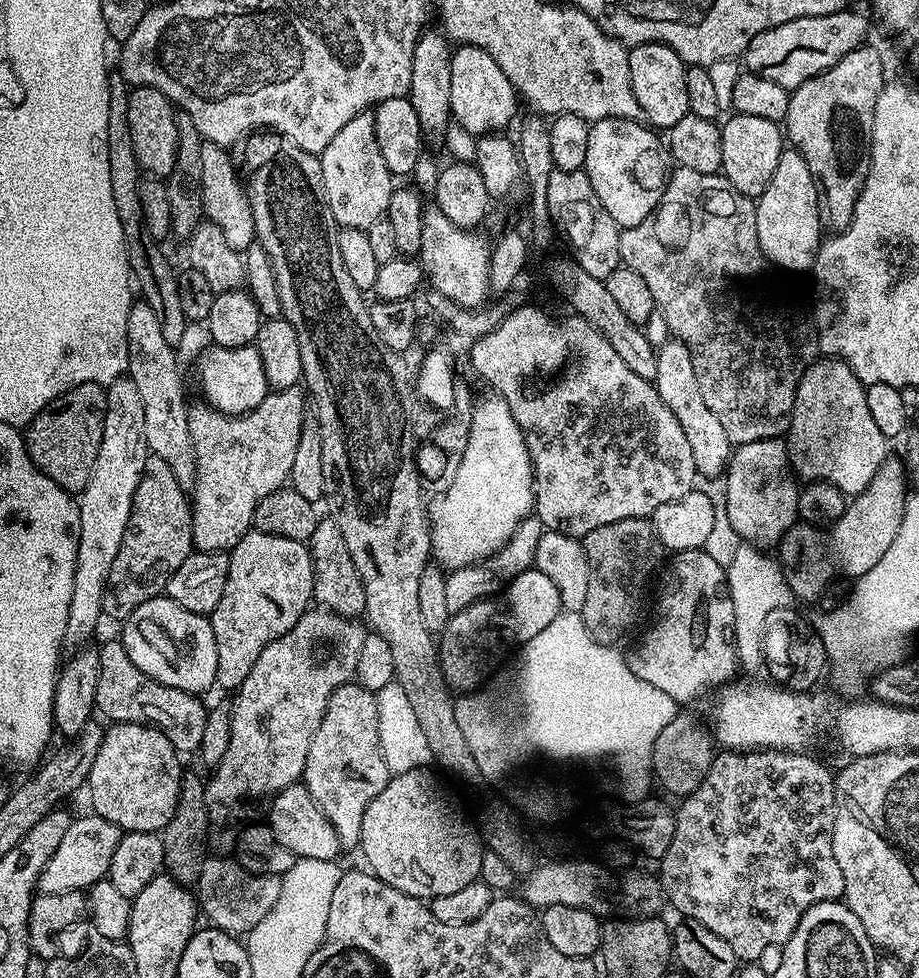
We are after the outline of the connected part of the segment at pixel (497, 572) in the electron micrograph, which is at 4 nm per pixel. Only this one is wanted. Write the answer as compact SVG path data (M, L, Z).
M534 514L519 524L518 530L509 538L492 556L487 559L468 564L449 571L446 574L445 601L449 615L457 613L478 599L489 599L503 591L505 585L512 581L518 574L533 567L536 558L538 541L544 531L543 524Z

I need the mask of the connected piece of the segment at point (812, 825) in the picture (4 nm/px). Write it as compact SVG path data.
M761 748L761 749L759 749L759 750L753 750L753 751L750 751L750 752L734 752L734 751L731 751L731 750L720 750L720 751L717 751L717 752L716 752L716 753L715 753L715 755L713 755L713 758L712 758L712 761L711 761L711 762L710 762L710 770L706 770L706 778L702 778L702 782L698 782L698 790L694 790L694 791L693 791L693 792L691 792L691 794L689 794L689 795L688 795L688 796L686 796L686 797L683 797L683 799L681 799L681 800L680 800L680 801L679 801L679 804L680 804L680 808L679 808L679 804L678 804L678 807L677 807L677 808L676 808L676 809L675 809L675 813L676 813L676 825L675 825L675 826L674 826L674 838L670 838L670 846L669 846L669 847L668 847L668 849L667 849L667 850L666 850L666 854L665 854L665 855L664 855L664 856L661 856L661 857L659 857L659 860L658 860L658 864L660 864L660 872L659 872L659 871L658 871L658 879L659 879L659 881L660 881L660 887L661 887L661 889L662 889L662 896L663 896L663 899L664 899L664 900L665 900L665 901L667 901L667 903L668 903L668 900L669 900L669 902L670 902L670 903L672 903L672 904L673 904L673 906L674 906L674 907L676 907L676 908L677 908L677 910L678 910L678 911L680 911L680 912L681 912L681 914L682 914L682 915L684 915L684 917L683 917L683 919L684 919L684 920L685 920L685 921L690 921L690 920L693 920L693 921L694 921L694 922L702 922L702 926L706 926L706 930L714 930L714 934L718 934L718 938L722 938L722 939L723 939L723 940L724 940L724 941L726 941L726 942L730 942L730 946L731 946L731 947L732 947L732 949L733 949L733 950L734 950L734 954L735 954L735 955L736 955L736 959L737 959L737 961L740 961L740 962L756 962L756 961L757 961L757 960L758 960L758 958L759 958L759 955L760 955L760 954L762 954L762 950L764 950L764 949L765 949L765 947L766 947L766 946L774 946L774 945L775 945L775 944L781 944L781 945L784 945L784 944L785 944L785 943L786 943L786 941L788 941L788 940L789 940L789 939L790 939L790 937L791 937L791 936L792 936L792 935L793 935L793 934L794 934L794 930L795 930L795 929L796 929L796 927L797 927L797 926L798 926L798 922L799 922L799 921L800 921L800 919L801 919L801 918L802 918L802 914L806 914L806 910L807 910L807 909L808 909L808 908L809 908L809 907L810 907L810 906L814 906L814 905L815 905L815 904L817 904L817 903L818 903L818 902L830 902L830 901L831 901L831 900L840 900L840 899L841 899L841 897L843 897L843 894L844 894L844 879L843 879L843 878L842 878L842 869L840 869L840 867L839 867L839 866L838 866L838 858L834 858L834 842L833 842L833 841L832 841L832 835L833 835L833 834L834 834L834 818L835 818L835 817L836 817L836 781L835 781L835 779L834 779L834 772L833 772L833 769L831 769L831 770L830 770L830 769L828 769L828 768L827 768L827 766L826 766L826 765L824 765L824 764L823 764L823 762L822 762L822 761L820 761L820 760L815 760L815 758L814 758L814 757L812 757L812 756L808 756L808 755L812 755L812 754L805 754L805 753L804 753L804 752L777 752L777 751L775 751L775 750L773 750L773 749L771 749L771 748Z

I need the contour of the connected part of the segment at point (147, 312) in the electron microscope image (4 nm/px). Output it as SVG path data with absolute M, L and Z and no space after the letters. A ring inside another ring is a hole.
M133 303L130 318L126 318L126 327L126 342L129 343L126 372L142 397L143 421L146 422L146 442L149 453L162 458L162 462L166 462L166 466L170 466L174 478L178 478L178 486L182 486L185 490L191 489L192 483L196 481L196 459L194 458L194 442L190 442L189 401L184 400L184 380L180 377L180 364L176 361L177 349L170 342L166 342L162 329L158 326L158 318L155 316L154 310L150 310L148 304Z

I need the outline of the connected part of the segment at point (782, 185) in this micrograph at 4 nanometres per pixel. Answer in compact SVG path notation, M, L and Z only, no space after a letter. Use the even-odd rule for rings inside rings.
M785 150L781 154L774 178L770 178L770 186L766 186L766 190L755 201L755 206L758 240L768 261L788 274L807 273L816 262L822 243L822 229L820 191L801 152Z

